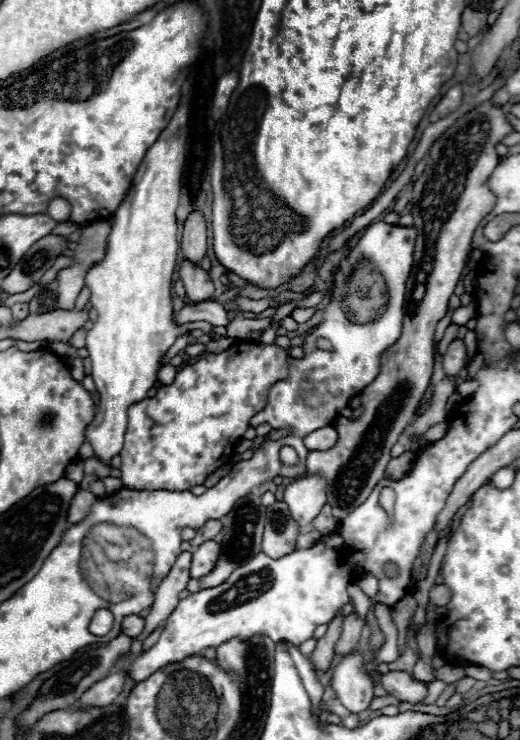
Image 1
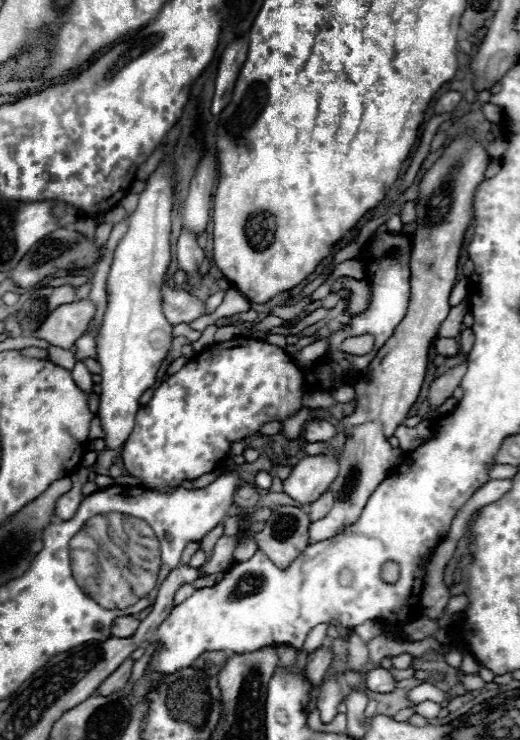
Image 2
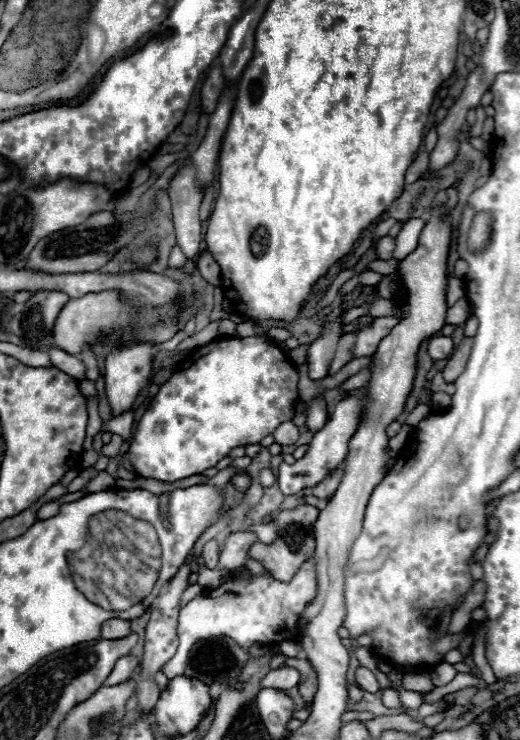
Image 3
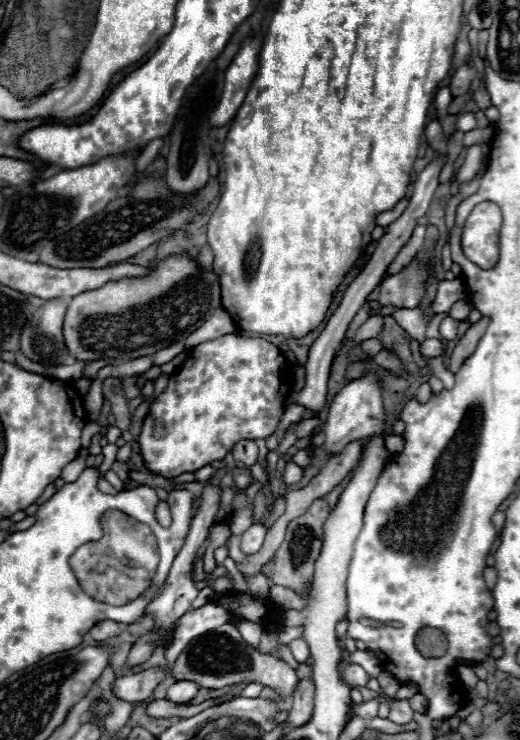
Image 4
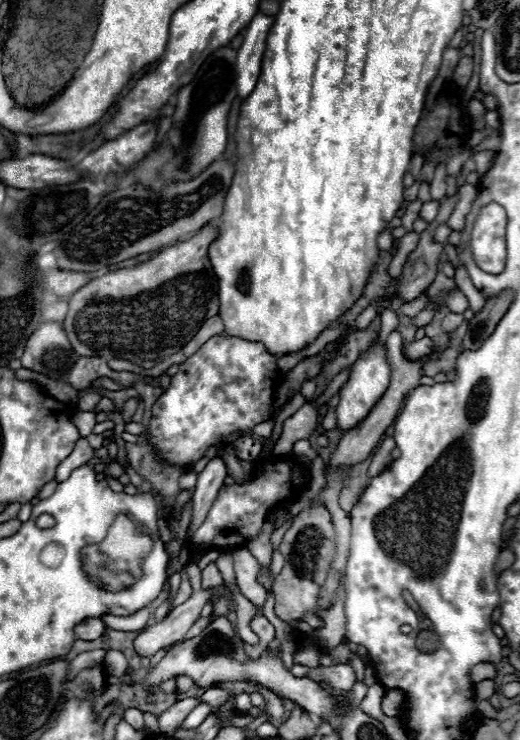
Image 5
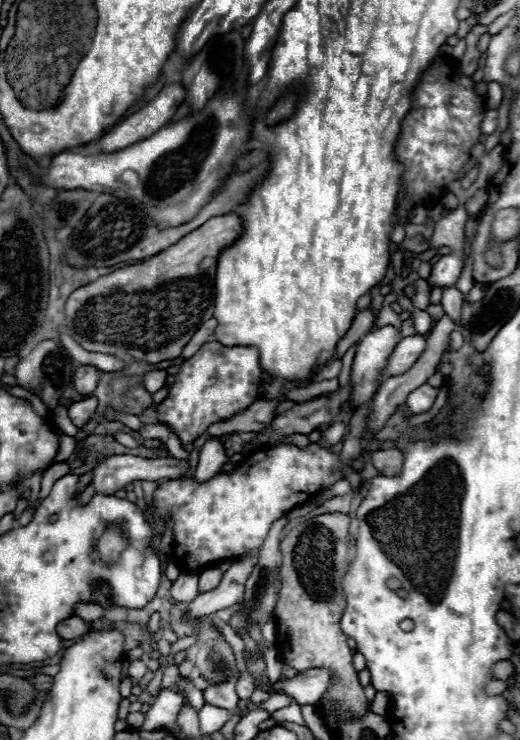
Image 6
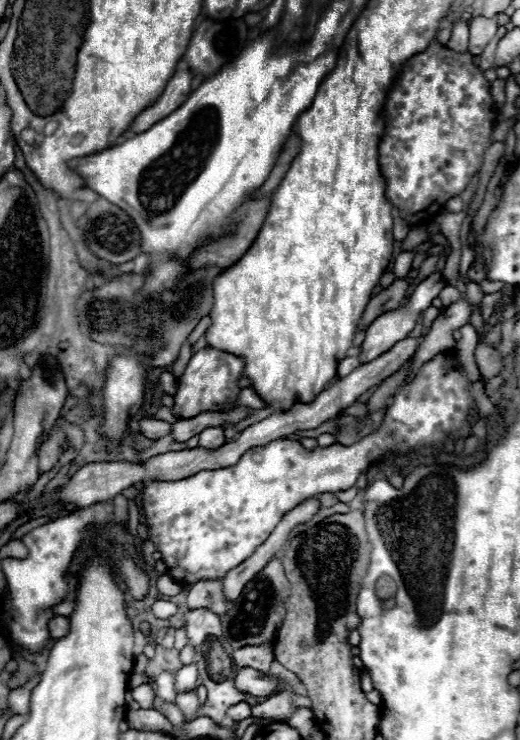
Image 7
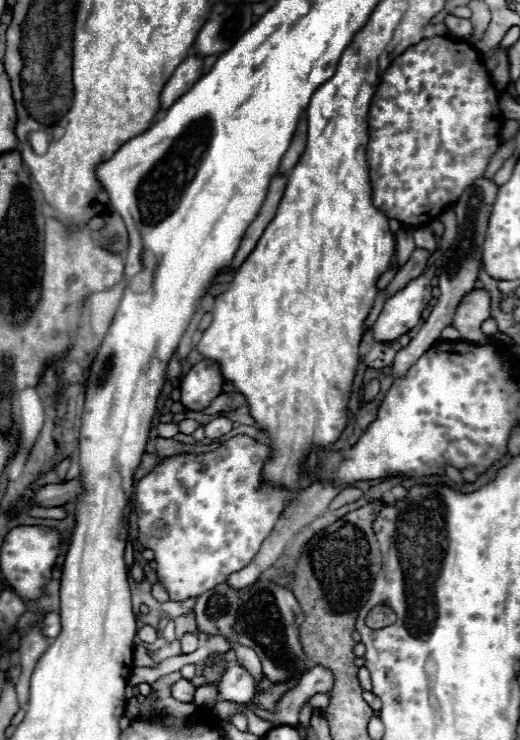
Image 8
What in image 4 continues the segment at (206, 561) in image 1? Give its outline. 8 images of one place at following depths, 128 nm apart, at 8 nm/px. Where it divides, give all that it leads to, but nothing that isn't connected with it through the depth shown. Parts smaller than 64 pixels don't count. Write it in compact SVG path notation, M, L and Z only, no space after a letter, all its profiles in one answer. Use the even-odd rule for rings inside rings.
M252 524L242 536L240 536L240 550L244 554L254 554L262 548L266 536L266 528L262 524Z

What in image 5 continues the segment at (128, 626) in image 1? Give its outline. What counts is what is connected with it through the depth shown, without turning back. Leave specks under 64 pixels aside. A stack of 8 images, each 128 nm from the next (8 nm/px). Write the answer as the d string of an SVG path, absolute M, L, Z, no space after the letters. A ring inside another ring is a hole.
M90 618L90 620L80 622L74 632L76 632L76 638L80 638L80 640L96 640L96 638L104 636L106 628L108 626L100 618Z

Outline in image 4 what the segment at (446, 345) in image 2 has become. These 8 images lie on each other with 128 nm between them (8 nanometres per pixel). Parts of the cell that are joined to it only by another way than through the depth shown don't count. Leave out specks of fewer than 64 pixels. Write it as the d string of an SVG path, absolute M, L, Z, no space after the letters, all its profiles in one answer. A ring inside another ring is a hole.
M428 338L428 340L420 346L420 352L426 354L426 356L442 356L444 344L442 344L442 340L438 340L438 338Z

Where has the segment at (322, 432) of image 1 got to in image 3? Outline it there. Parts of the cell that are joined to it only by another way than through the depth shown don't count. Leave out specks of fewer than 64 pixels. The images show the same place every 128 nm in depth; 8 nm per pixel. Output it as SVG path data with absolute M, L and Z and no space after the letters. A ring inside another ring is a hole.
M314 402L310 408L308 408L308 420L306 420L306 426L312 434L316 434L318 430L324 428L324 424L328 422L328 414L326 414L326 404L324 402Z

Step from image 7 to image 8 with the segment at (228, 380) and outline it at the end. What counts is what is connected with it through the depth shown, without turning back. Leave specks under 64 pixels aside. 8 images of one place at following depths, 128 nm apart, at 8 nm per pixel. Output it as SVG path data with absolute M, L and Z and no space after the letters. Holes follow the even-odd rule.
M202 360L194 364L180 382L180 402L188 410L204 410L210 402L222 394L222 386L226 384L218 362Z

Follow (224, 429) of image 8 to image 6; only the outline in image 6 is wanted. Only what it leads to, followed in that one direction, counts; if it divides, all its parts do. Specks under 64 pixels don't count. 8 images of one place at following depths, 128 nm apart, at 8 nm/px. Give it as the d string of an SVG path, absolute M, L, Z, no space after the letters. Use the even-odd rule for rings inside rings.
M210 438L208 442L204 442L202 452L200 452L200 462L194 472L196 482L202 484L202 482L208 482L210 478L214 478L226 462L228 462L228 456L226 456L222 442L218 438Z

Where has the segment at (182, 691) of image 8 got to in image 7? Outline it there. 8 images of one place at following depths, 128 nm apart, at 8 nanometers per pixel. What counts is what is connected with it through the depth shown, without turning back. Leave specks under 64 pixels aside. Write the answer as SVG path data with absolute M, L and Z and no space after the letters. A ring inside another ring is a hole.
M184 692L184 694L178 694L176 696L176 704L178 708L182 710L184 718L186 720L194 720L196 718L196 710L198 710L198 698L196 698L196 692Z

